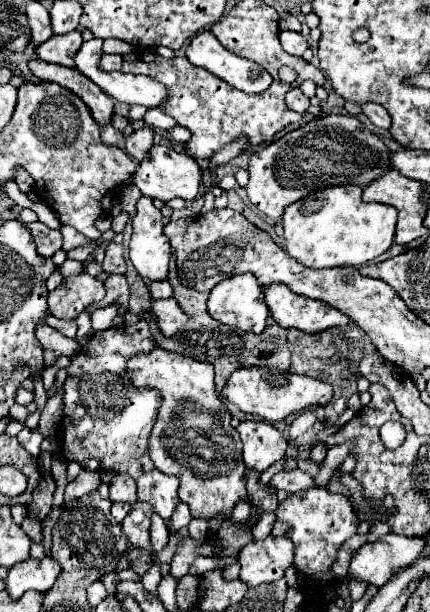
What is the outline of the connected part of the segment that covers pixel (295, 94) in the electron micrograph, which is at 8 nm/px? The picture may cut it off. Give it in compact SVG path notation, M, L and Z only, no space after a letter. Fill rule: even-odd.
M292 88L285 96L286 106L298 114L304 114L310 106L310 100L302 94L300 88Z

